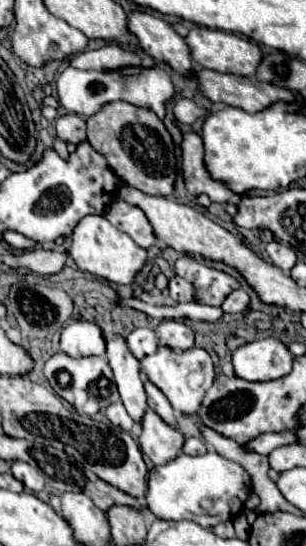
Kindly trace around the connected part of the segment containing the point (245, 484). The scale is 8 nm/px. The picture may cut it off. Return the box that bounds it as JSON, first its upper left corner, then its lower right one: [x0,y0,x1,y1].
[147,450,251,528]

